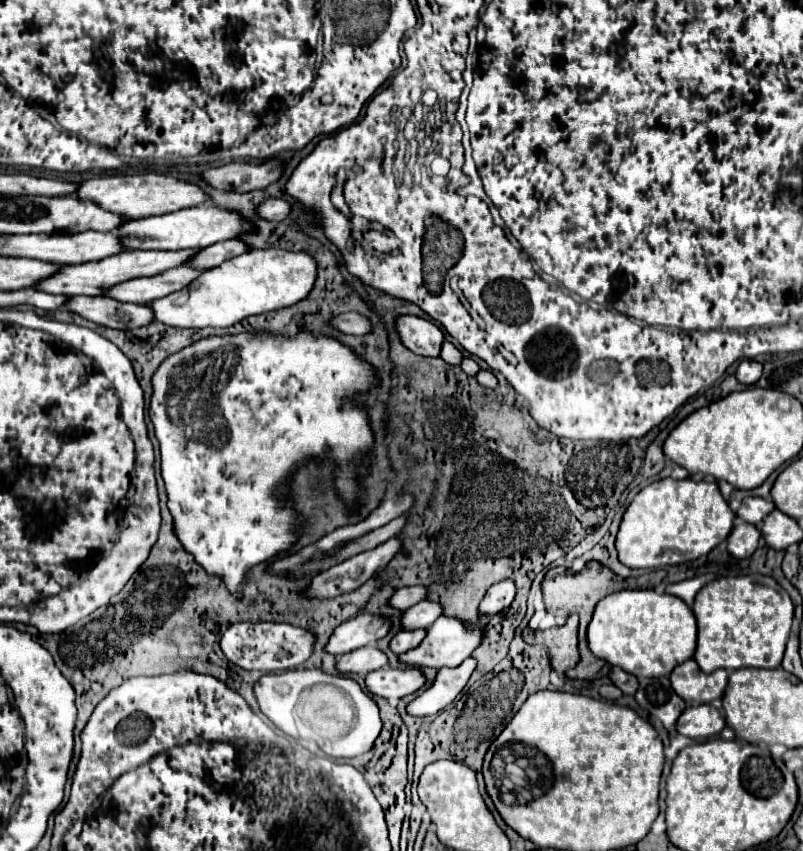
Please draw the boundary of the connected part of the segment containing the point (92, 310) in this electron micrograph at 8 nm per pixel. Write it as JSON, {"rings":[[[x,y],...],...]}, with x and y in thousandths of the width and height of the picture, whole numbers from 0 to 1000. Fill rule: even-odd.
{"rings":[[[90,349],[82,358],[90,368],[137,387],[169,387],[192,377],[192,365],[184,358],[149,356],[139,349]]]}

